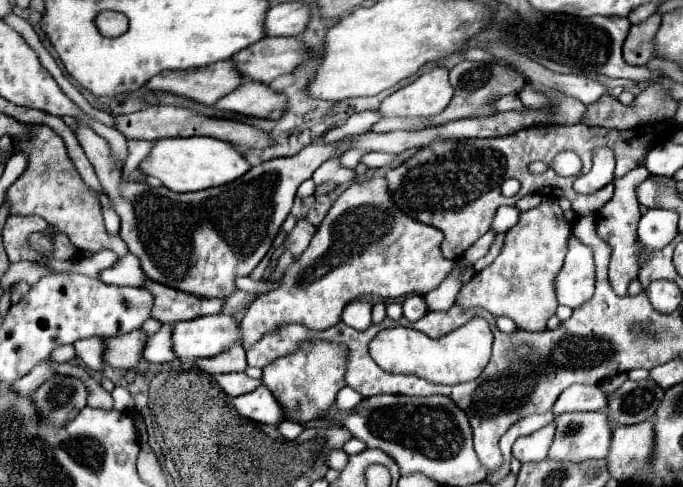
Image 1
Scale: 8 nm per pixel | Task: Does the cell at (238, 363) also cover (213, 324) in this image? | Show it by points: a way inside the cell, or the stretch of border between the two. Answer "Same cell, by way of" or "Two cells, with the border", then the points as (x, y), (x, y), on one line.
Two cells, with the border (191, 362), (199, 358), (216, 357), (216, 355), (228, 351), (232, 345), (243, 344)

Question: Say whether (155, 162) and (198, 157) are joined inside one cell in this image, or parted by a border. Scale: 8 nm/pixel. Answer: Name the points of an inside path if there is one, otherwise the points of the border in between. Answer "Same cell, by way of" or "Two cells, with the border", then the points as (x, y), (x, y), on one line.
Same cell, by way of (182, 163)

